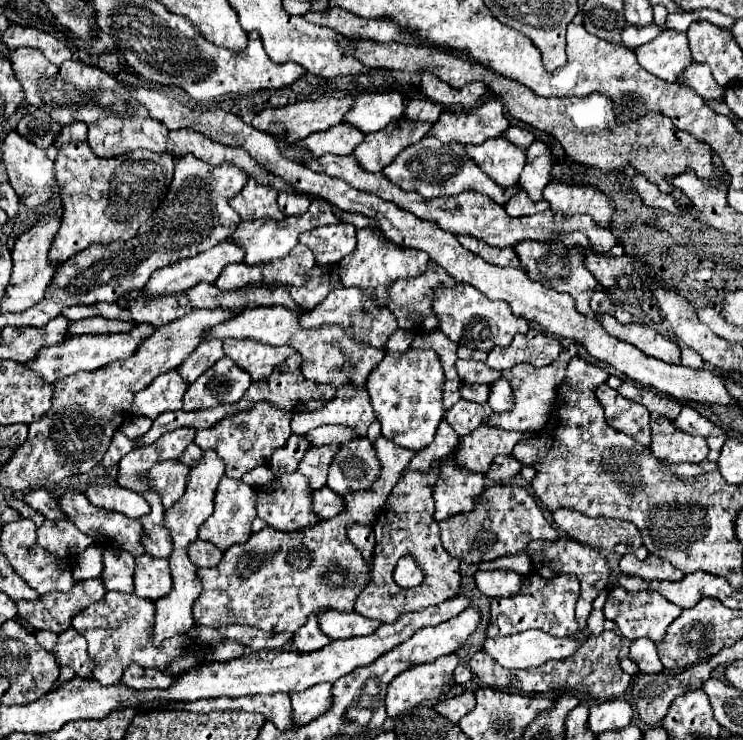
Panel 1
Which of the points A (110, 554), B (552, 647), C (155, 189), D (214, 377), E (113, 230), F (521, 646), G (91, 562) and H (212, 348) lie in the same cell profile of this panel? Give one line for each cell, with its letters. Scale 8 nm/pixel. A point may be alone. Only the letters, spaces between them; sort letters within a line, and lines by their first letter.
A
B F
C E
D
G
H

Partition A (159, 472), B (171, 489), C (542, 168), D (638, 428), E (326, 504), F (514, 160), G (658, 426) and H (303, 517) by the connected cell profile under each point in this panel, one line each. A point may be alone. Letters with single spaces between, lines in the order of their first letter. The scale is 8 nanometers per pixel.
A B
C
D
E
F
G
H

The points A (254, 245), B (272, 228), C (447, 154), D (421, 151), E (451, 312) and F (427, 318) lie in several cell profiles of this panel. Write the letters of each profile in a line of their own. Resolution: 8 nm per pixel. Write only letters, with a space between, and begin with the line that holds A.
A B
C D
E
F

